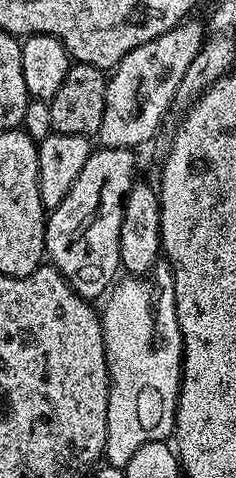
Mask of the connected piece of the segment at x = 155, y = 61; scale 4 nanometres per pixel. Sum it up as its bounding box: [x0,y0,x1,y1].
[97,17,206,149]

